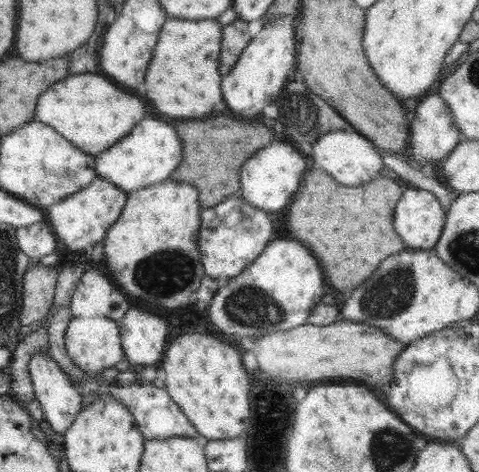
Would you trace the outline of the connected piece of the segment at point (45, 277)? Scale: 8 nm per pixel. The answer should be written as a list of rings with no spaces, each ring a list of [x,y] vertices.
[[[42,264],[30,266],[23,279],[23,310],[21,326],[42,322],[54,304],[57,270]]]

